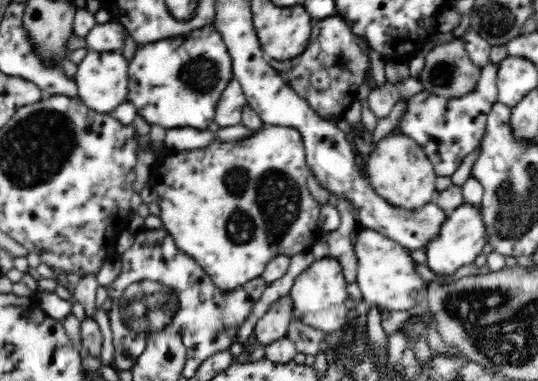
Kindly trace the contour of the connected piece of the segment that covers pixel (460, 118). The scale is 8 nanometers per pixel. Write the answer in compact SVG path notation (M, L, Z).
M489 60L473 92L459 98L448 98L421 91L412 97L398 132L410 136L425 150L433 163L437 176L451 176L459 168L463 158L473 152L475 146L485 136L486 120L492 106L498 101L497 71L498 63Z

